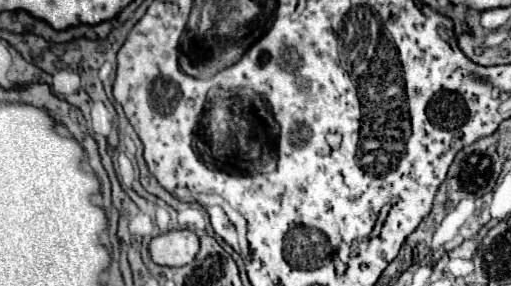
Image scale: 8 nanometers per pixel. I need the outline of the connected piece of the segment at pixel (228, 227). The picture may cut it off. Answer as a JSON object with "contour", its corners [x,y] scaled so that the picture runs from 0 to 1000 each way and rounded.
{"contour":[[[407,717],[403,731],[407,731],[407,745],[411,745],[411,773],[415,773],[419,808],[423,808],[423,815],[427,815],[427,822],[446,850],[446,857],[454,857],[458,878],[466,878],[462,801],[458,801],[458,787],[450,780],[446,752],[438,745],[438,731],[434,731],[431,717]]]}

